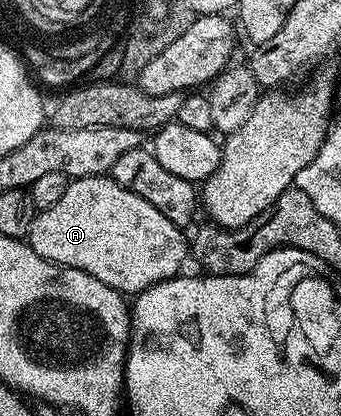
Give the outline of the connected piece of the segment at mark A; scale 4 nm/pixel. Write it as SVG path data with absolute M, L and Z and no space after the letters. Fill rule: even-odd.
M103 175L73 178L68 191L64 191L62 198L53 207L35 212L28 243L36 255L52 263L84 271L100 279L100 283L108 283L108 287L123 295L137 295L183 272L182 264L186 257L188 261L188 241L182 238L182 233L183 230L164 219L164 215L160 215L160 211L148 203L148 199L132 195L132 191L120 187L113 177Z

